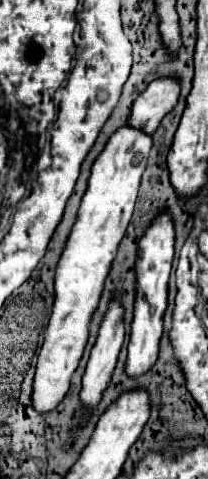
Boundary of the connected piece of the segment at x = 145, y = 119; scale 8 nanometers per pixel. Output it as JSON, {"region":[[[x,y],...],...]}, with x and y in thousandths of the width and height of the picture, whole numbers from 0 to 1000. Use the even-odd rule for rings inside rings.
{"region":[[[750,165],[731,169],[683,198],[635,219],[635,236],[606,248],[606,261],[683,269],[702,282],[740,282],[779,244],[837,228],[856,215],[865,177],[856,165]]]}

